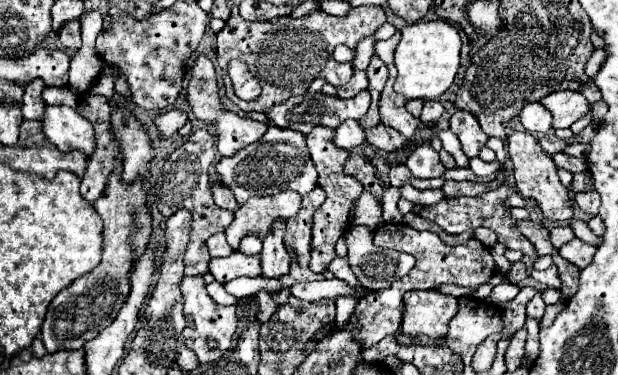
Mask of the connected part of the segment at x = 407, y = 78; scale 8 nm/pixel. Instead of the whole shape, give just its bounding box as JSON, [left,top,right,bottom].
[394,20,462,100]

